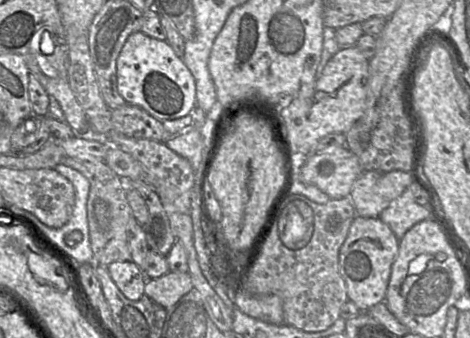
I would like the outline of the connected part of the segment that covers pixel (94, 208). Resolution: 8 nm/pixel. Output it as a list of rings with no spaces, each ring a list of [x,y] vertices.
[[[64,156],[60,164],[79,171],[89,181],[90,189],[86,210],[94,264],[107,267],[117,261],[131,261],[128,224],[132,211],[127,201],[127,189],[132,181],[117,175],[106,162],[89,162]]]

